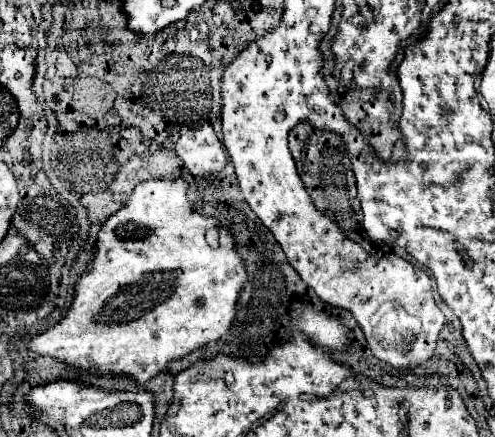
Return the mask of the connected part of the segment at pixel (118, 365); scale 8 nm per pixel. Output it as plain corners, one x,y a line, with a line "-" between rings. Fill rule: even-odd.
177,176
175,180
165,180
165,178
155,178
155,180
147,180
143,184
139,184
131,198
127,200
127,204
115,212
101,228
99,232
99,240
97,240
97,256
89,268
89,274
81,276
75,284
75,300
71,304
71,310
67,312
67,316
55,324
53,328
49,328
45,334
35,336
29,342
29,348
39,352
39,354
49,354
55,356
63,362
67,362
73,368
85,368
91,372
115,372
115,374
125,374
127,378
135,380
137,386
143,386
147,380
151,380
153,376
157,376
159,372
163,372
173,360
179,360
187,354
191,354
193,350
203,348
205,344
219,340
221,336
225,336
235,320
237,314
237,300
239,294
243,290
243,284
247,282
247,266
245,260
239,258
241,254
237,252
237,244
235,238
231,234
231,230
227,230
227,226
221,224
221,220
213,218
213,216
203,216
199,212
195,212
187,200
187,188
189,182
185,176

